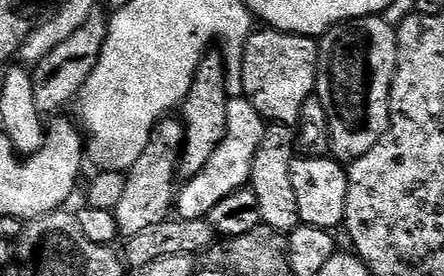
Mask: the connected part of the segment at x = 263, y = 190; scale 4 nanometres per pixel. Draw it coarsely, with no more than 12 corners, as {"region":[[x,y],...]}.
{"region":[[265,126],[250,190],[261,224],[287,236],[301,226],[290,165],[296,133]]}

